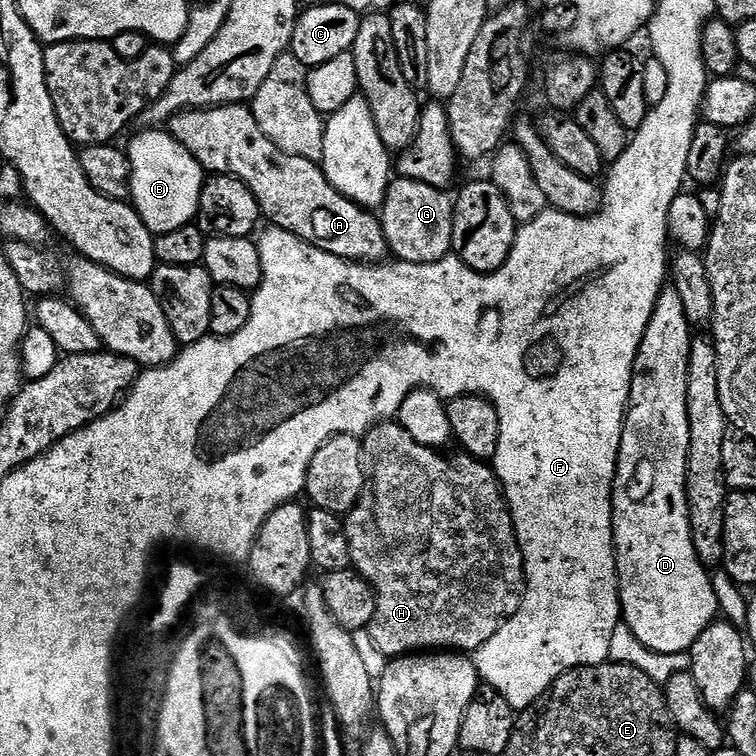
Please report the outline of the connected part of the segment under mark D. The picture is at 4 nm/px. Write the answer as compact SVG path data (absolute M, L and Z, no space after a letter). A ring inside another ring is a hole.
M666 286L658 294L650 326L642 338L642 346L634 362L628 412L624 415L622 442L612 487L612 533L616 543L622 620L634 638L642 642L642 646L658 654L688 652L698 634L702 634L702 630L706 630L706 626L721 615L720 596L708 577L709 569L694 550L688 521L686 470L690 422L686 414L686 374L693 339L694 332L686 318L686 310L682 310L678 290Z

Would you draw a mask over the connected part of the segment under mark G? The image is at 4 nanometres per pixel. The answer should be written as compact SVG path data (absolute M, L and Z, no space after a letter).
M396 178L389 183L378 215L388 251L397 261L405 264L433 264L452 252L454 200L448 195L443 188L435 188L417 180Z

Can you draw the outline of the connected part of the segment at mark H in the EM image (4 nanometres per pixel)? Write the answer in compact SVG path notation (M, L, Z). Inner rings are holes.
M381 422L368 429L366 435L363 437L362 443L364 445L364 458L366 461L366 487L364 492L360 495L360 500L352 508L352 511L347 513L344 520L344 529L346 530L346 538L350 542L350 558L352 559L351 567L359 576L366 578L366 582L376 592L376 609L374 610L374 618L368 624L366 629L368 637L373 640L374 646L382 652L387 658L395 658L398 656L407 656L409 654L420 654L425 650L455 650L460 654L472 654L476 649L481 648L486 642L490 642L490 638L494 638L494 634L501 626L508 621L513 614L518 610L518 606L524 597L524 555L520 549L520 544L516 540L516 527L512 521L512 515L508 509L508 503L504 501L504 489L501 488L499 480L496 478L495 471L485 461L475 460L473 456L467 454L459 454L460 456L452 456L447 460L443 455L443 451L427 448L418 442L414 442L414 438L410 438L410 434L406 434L406 430L399 424L399 422Z

